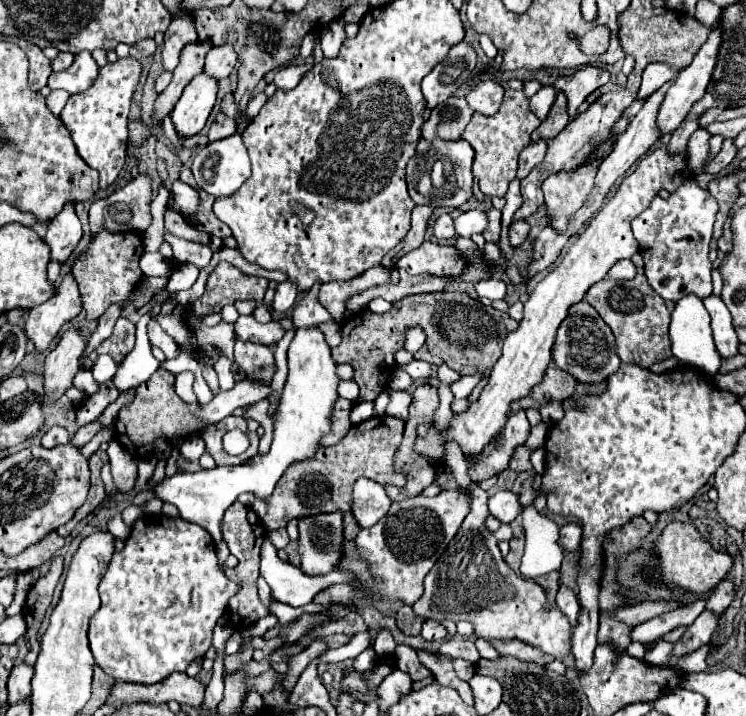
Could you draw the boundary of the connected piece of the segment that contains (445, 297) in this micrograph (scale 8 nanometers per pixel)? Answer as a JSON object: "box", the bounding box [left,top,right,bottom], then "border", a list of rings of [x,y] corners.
{"box":[331,291,507,405],"border":[[[437,291],[425,295],[407,295],[395,301],[391,311],[383,315],[371,313],[369,309],[361,311],[359,315],[351,315],[341,325],[343,341],[339,347],[331,349],[331,355],[337,363],[349,363],[355,371],[353,379],[359,385],[359,399],[353,401],[353,405],[375,401],[385,389],[391,373],[395,371],[393,353],[403,349],[403,331],[409,325],[421,325],[423,329],[429,329],[429,351],[441,357],[443,363],[461,375],[481,373],[489,377],[495,361],[501,355],[503,339],[507,335],[505,329],[493,329],[493,307],[483,305],[465,293]]]}

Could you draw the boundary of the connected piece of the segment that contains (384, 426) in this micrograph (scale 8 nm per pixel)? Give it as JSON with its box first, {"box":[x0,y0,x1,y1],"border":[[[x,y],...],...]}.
{"box":[261,417,405,531],"border":[[[371,417],[361,425],[353,425],[349,433],[331,447],[319,447],[311,459],[295,461],[285,469],[283,477],[275,485],[275,491],[267,497],[267,513],[261,519],[263,525],[273,531],[287,527],[285,519],[301,519],[319,513],[349,511],[353,483],[359,477],[369,477],[375,483],[405,485],[405,475],[393,471],[393,455],[403,439],[405,423],[395,417]]]}

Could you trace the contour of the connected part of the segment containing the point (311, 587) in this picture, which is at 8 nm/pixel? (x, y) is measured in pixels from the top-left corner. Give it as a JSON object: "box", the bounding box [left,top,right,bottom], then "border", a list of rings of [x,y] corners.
{"box":[261,539,353,607],"border":[[[269,539],[261,545],[261,575],[271,587],[271,599],[301,607],[325,587],[338,583],[351,583],[353,574],[347,571],[331,571],[327,575],[305,575],[299,567],[293,567],[277,557],[277,549]]]}

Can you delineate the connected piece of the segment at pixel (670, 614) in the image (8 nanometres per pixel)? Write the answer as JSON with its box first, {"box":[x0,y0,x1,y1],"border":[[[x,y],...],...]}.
{"box":[631,601,705,645],"border":[[[695,601],[693,605],[661,613],[657,617],[633,627],[631,639],[647,645],[647,643],[659,639],[661,635],[665,635],[667,631],[671,631],[671,629],[675,629],[679,625],[691,625],[701,615],[703,609],[705,609],[705,601]]]}

